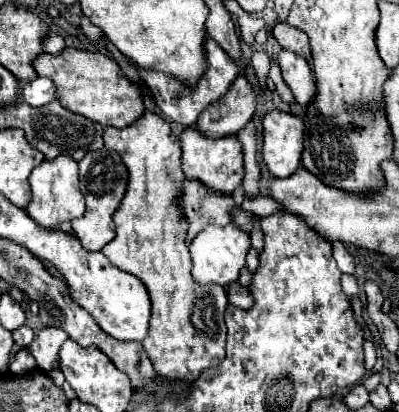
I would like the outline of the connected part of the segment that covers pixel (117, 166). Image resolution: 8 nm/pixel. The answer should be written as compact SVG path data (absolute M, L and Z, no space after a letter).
M106 147L100 151L90 151L84 159L78 161L78 167L80 167L80 191L86 199L86 213L78 221L72 221L72 229L74 229L74 235L82 241L84 249L100 251L116 235L112 215L126 193L128 173L126 173L126 167L122 165L120 155L114 151L108 151Z

